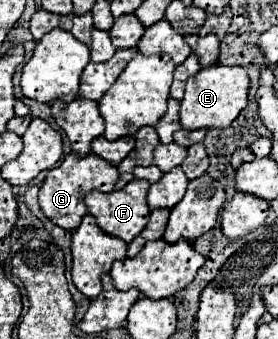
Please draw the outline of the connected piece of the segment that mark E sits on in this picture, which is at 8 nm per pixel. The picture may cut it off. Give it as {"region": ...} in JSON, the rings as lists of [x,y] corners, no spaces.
{"region":[[[210,66],[200,70],[190,82],[186,82],[184,100],[180,102],[180,124],[186,130],[210,130],[230,126],[248,104],[250,78],[240,66]]]}

